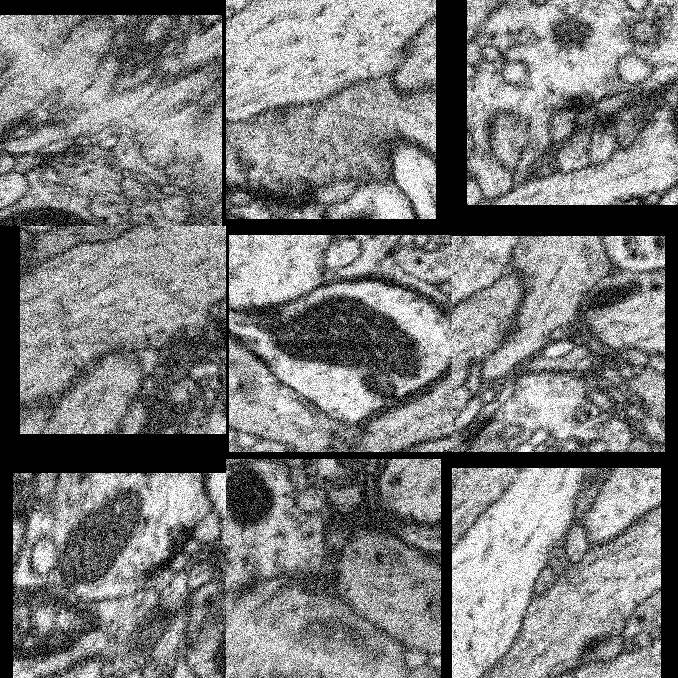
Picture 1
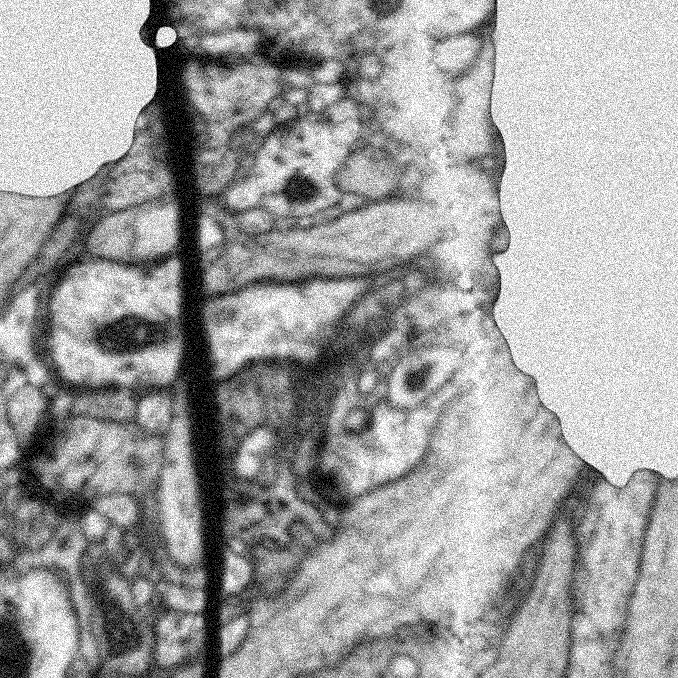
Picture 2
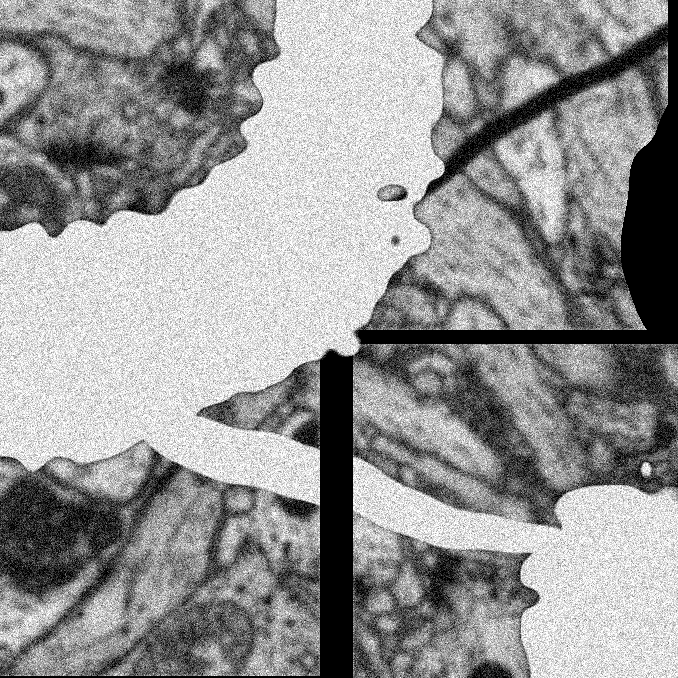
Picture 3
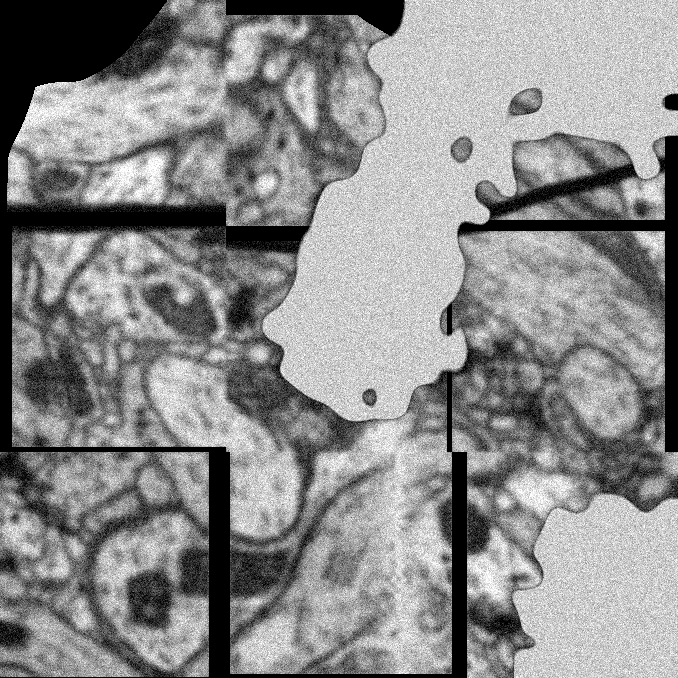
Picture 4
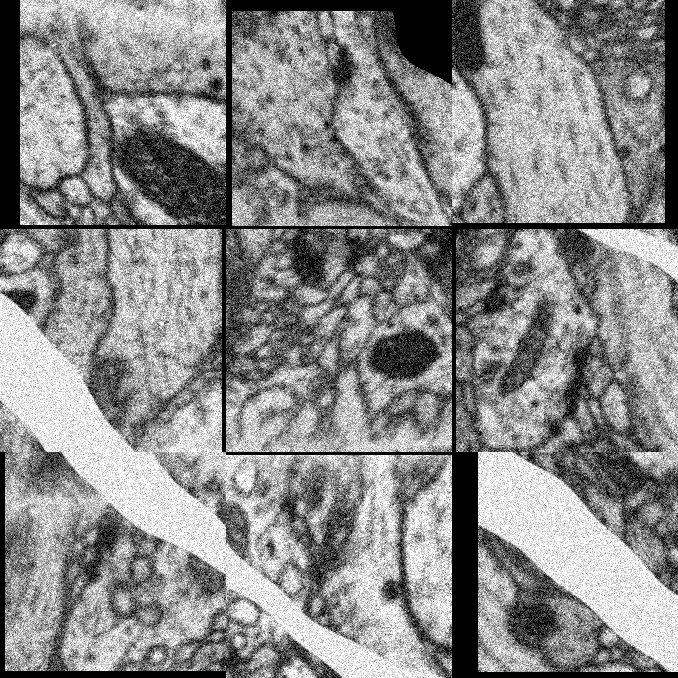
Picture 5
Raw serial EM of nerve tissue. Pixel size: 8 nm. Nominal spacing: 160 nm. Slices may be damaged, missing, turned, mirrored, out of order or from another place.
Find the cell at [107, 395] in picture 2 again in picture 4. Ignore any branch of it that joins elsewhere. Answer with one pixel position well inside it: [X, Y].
[125, 507]

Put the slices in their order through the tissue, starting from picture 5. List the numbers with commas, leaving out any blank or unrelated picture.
5, 1, 3, 4, 2

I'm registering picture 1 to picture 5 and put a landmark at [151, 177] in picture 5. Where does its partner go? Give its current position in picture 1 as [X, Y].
[353, 327]

